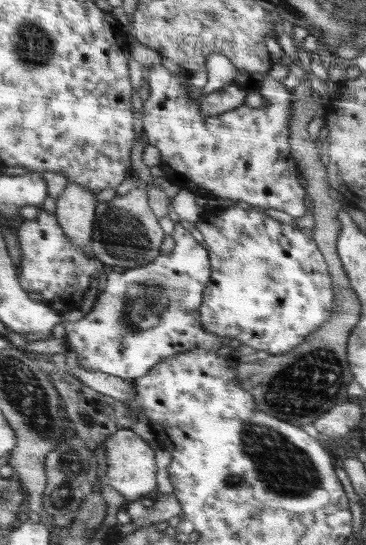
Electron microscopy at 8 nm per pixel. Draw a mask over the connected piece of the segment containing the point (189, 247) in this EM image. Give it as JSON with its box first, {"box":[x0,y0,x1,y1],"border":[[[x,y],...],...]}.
{"box":[65,223,217,381],"border":[[[175,223],[172,236],[175,247],[171,253],[160,254],[141,267],[111,272],[107,276],[107,286],[95,300],[91,311],[80,321],[65,322],[70,350],[77,352],[79,364],[84,369],[103,371],[131,381],[144,377],[161,360],[191,349],[217,352],[217,349],[211,349],[217,337],[204,329],[200,317],[203,290],[211,278],[208,251],[180,223]]]}

